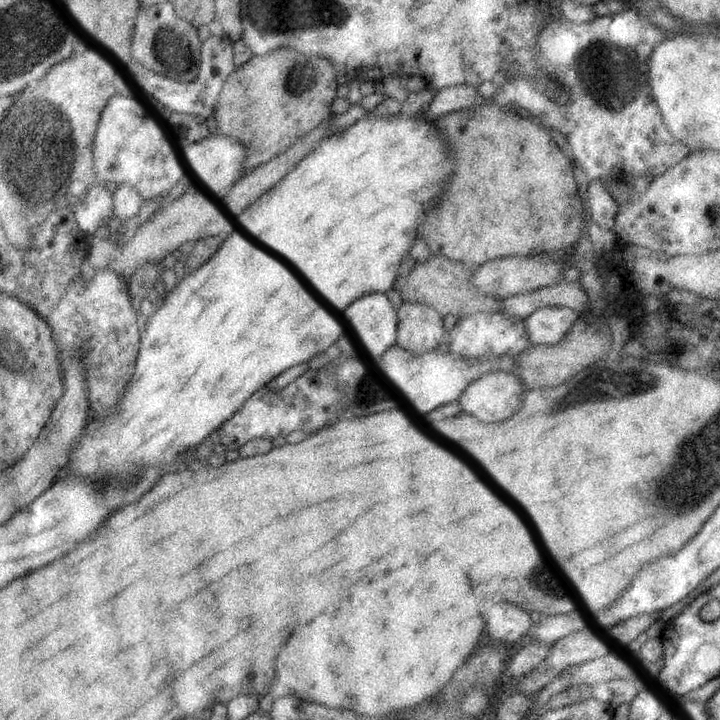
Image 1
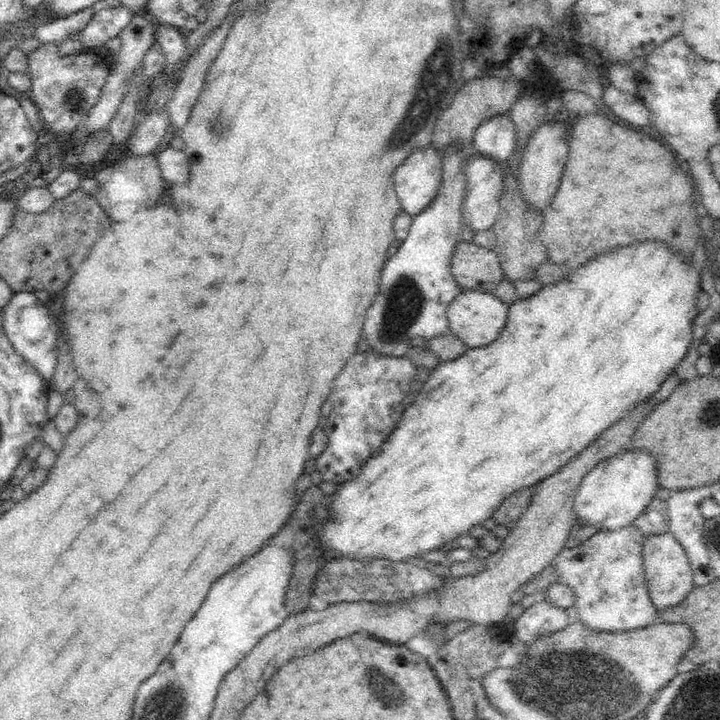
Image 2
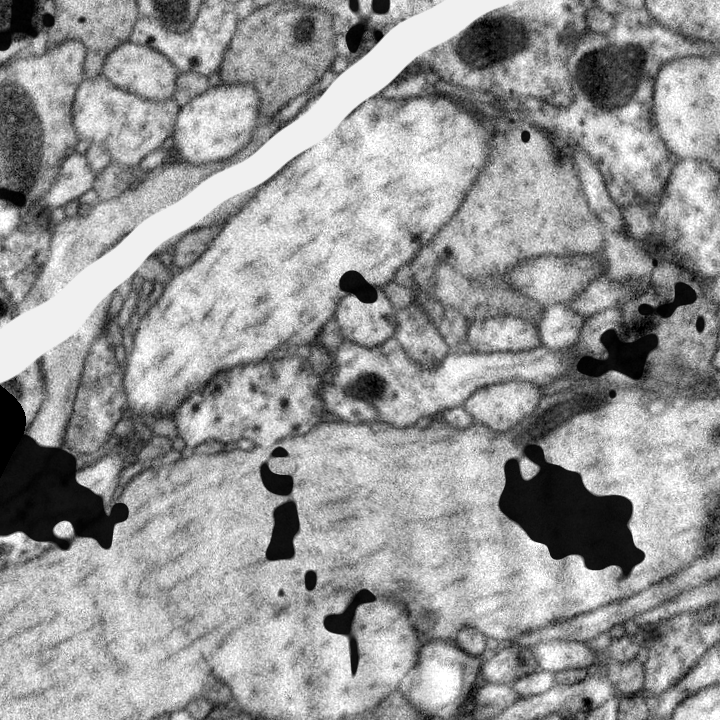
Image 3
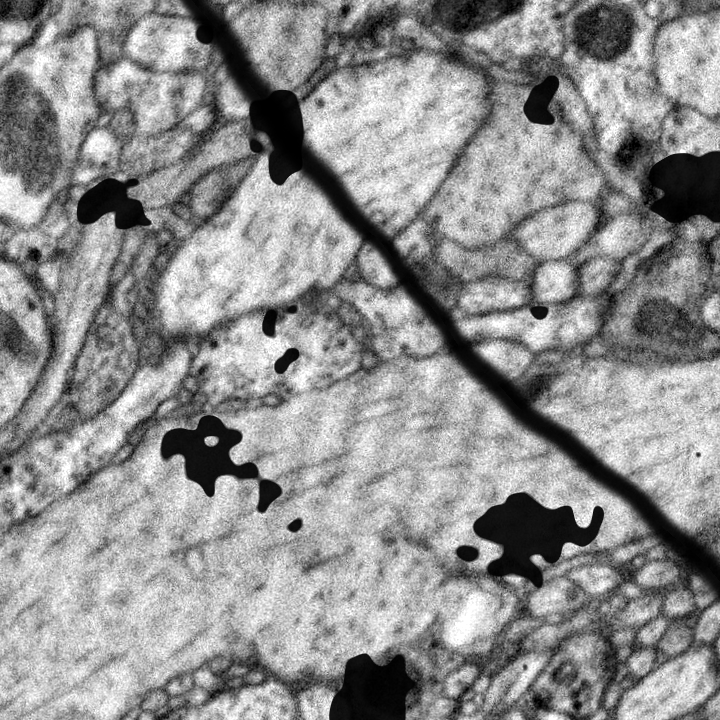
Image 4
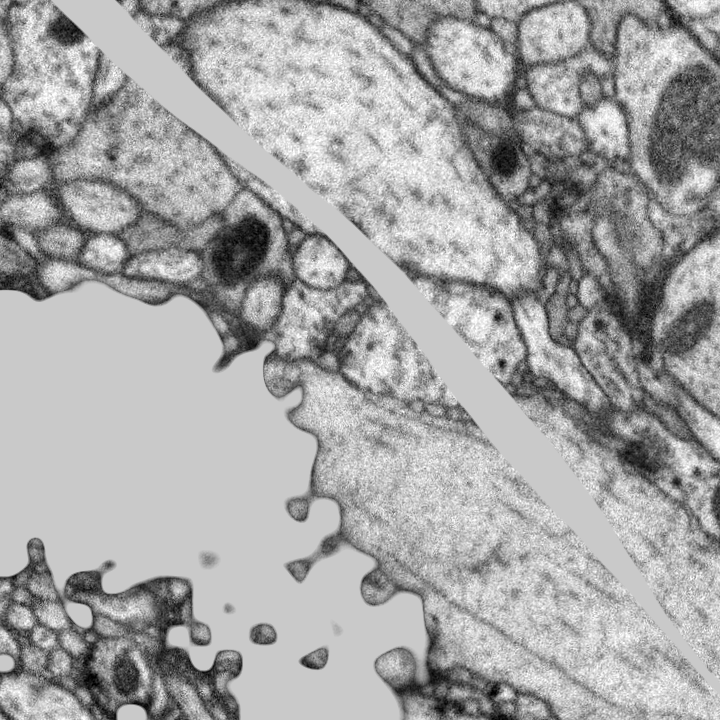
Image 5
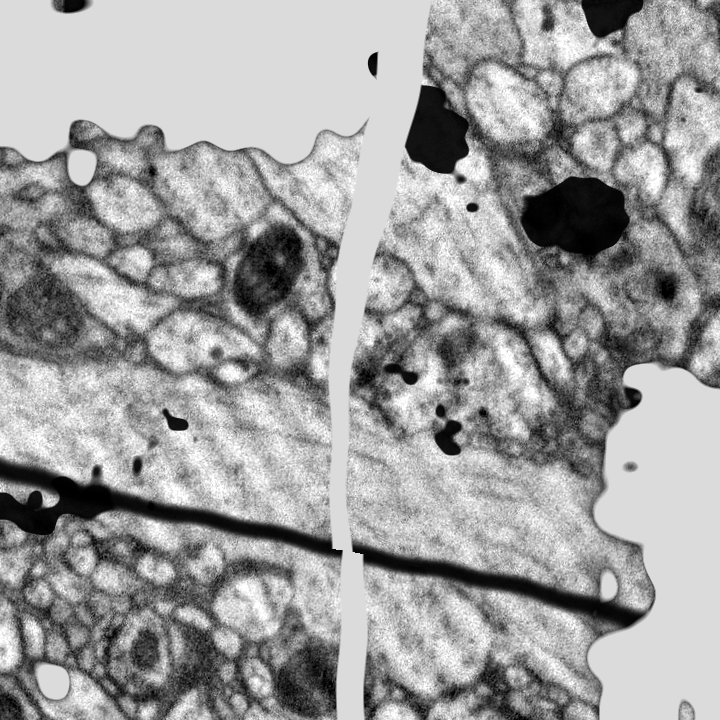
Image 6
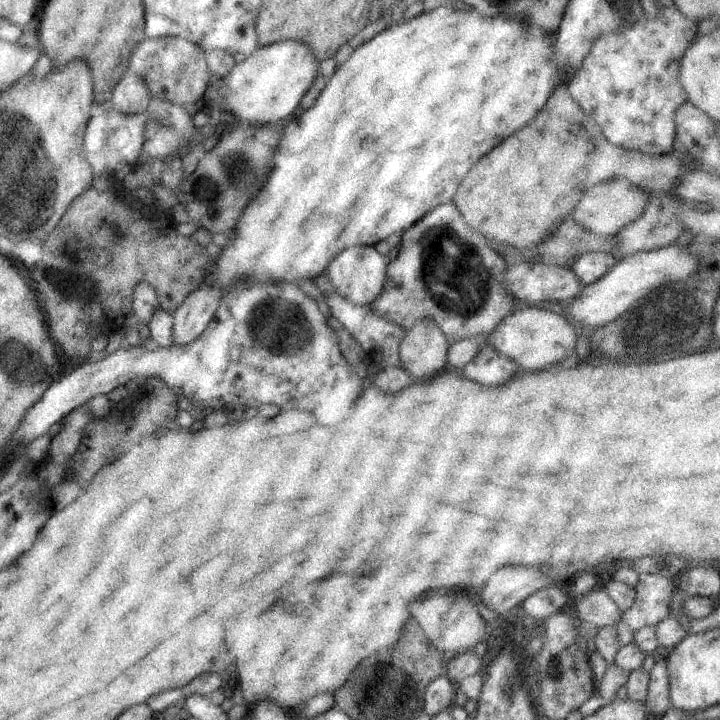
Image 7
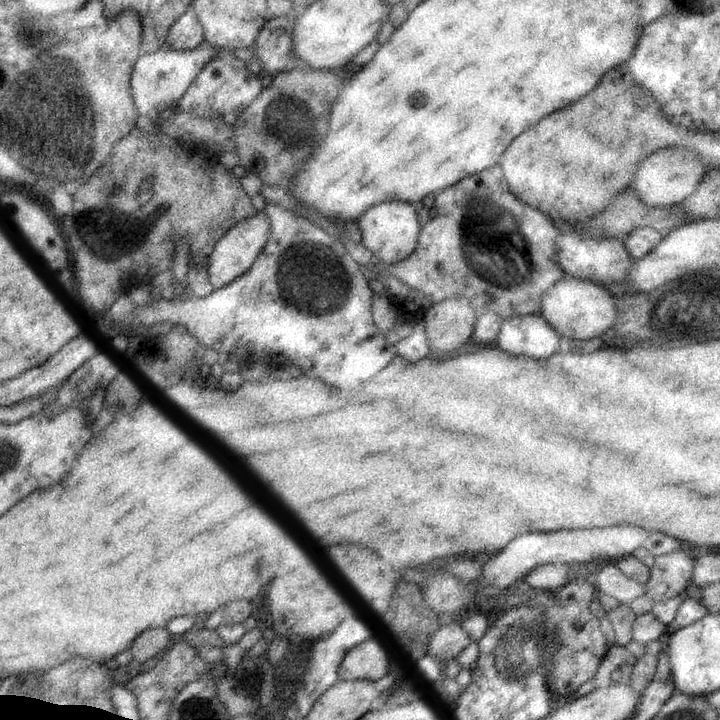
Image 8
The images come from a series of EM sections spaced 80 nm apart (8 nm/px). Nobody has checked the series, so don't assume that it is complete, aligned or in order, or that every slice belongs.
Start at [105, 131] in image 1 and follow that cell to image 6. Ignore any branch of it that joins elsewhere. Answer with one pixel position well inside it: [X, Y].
[596, 143]

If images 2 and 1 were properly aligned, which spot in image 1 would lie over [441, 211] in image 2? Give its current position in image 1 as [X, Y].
[474, 373]

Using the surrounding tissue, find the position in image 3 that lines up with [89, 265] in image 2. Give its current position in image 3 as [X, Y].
[354, 705]

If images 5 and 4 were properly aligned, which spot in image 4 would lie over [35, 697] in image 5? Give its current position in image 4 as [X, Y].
[666, 687]

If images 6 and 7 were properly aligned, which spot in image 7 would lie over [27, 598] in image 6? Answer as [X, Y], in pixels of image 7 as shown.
[675, 634]

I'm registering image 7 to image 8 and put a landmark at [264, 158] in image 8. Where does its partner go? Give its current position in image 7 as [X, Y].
[221, 210]

